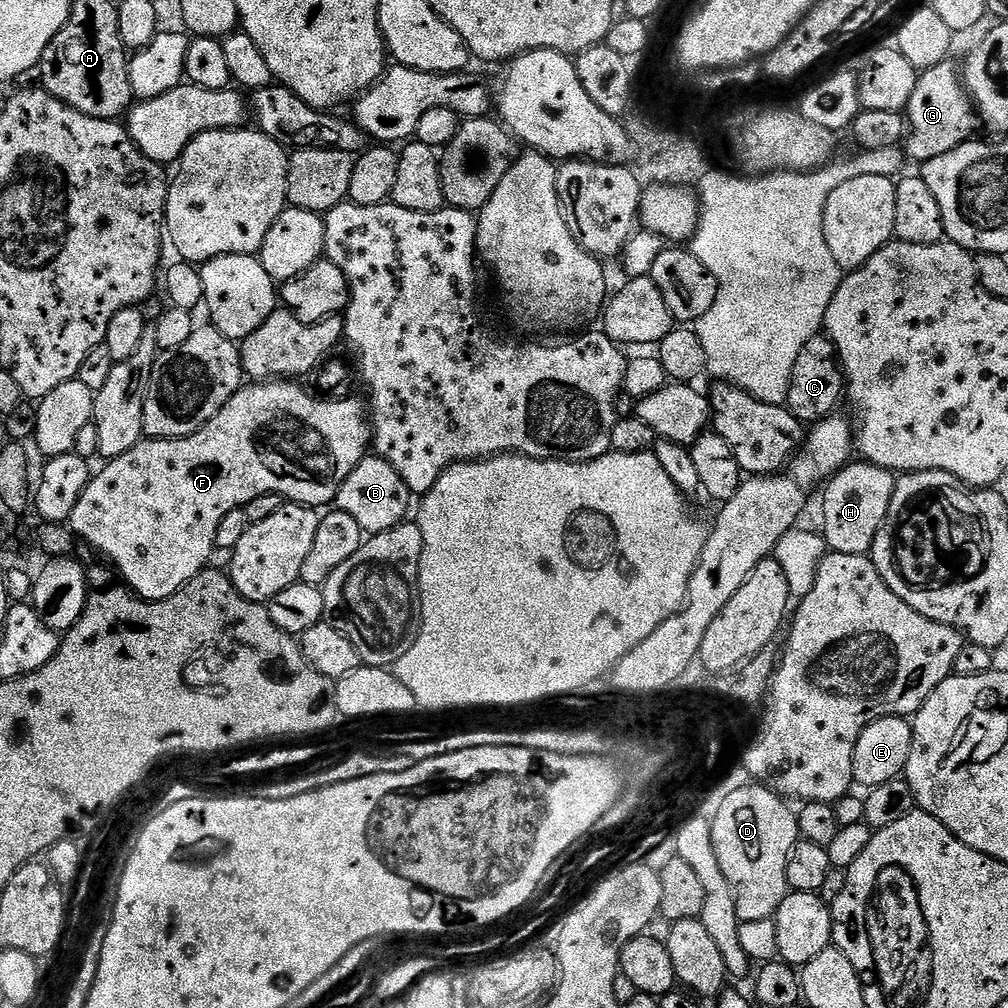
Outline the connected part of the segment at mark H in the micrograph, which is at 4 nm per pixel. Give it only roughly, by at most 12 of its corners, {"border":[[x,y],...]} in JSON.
{"border":[[849,462],[823,485],[827,547],[871,553],[897,477]]}

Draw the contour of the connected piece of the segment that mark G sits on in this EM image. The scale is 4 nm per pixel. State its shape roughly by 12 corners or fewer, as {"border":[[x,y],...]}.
{"border":[[951,59],[923,69],[906,109],[909,161],[938,158],[978,128]]}

